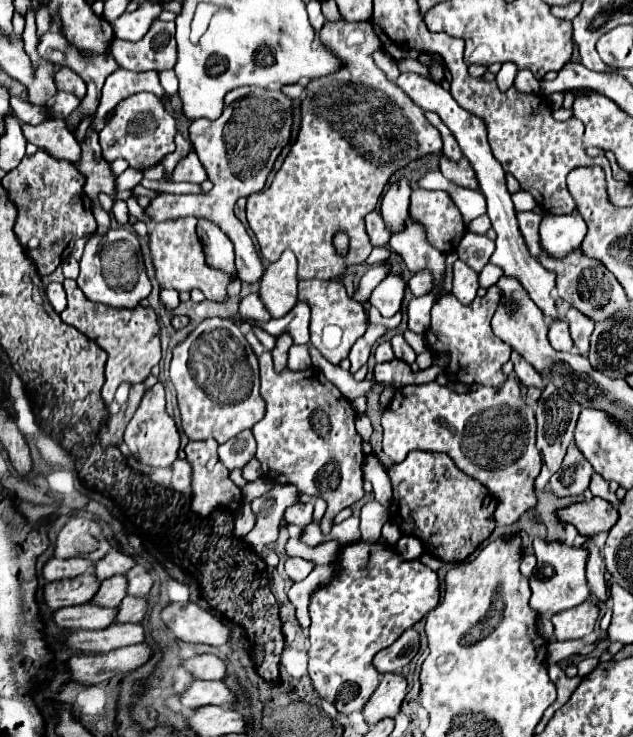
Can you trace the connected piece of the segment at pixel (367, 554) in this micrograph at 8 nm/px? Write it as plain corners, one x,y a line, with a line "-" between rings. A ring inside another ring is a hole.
353,542
353,544
343,546
343,548
339,550
337,558
335,558
335,568
337,568
337,576
335,576
329,584
319,586
319,588
313,592
311,604
309,604
309,614
311,614
311,628
309,628
309,630
311,630
311,636
309,636
309,640
311,640
311,648
309,648
309,676
311,676
313,686
315,686
315,690
317,690
319,696
325,696
329,702
333,702
339,712
351,714
351,712
355,712
355,710
363,710
365,702
371,698
371,694
373,694
375,688
379,686
379,672
377,672
375,666
373,666
373,656
375,656
379,650
391,646
407,628
411,628
413,624
417,624
429,610
433,610
433,608
439,604
441,582
439,582
437,572
431,570
431,568
427,568
421,560
403,560
393,546
389,546
389,544
385,546
385,544
381,544
381,542

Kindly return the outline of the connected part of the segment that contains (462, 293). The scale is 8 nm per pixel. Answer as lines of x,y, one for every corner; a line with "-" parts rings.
457,260
453,266
453,294
461,304
469,304
479,290
479,272
471,270
463,260

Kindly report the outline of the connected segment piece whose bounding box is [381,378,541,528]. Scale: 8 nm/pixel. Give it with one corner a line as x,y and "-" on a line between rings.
509,378
499,390
479,386
475,392
465,394
455,394
447,386
439,386
437,382
399,388
383,412
381,426
383,426
383,452
395,464
403,462
411,450
445,452
453,458
457,468
465,470
469,476
479,480
497,500
495,510
497,528
509,528
521,518
523,512
531,510
537,504
535,478
541,470
541,454
535,446
535,410
525,404
525,396
521,394
521,382
517,378

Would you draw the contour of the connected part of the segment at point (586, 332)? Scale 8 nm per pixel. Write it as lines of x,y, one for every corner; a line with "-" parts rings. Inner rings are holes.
573,306
567,310
565,320
569,322
575,348
589,348
589,336
593,332
595,322
589,316
585,316
583,312
579,312
577,308
573,308

